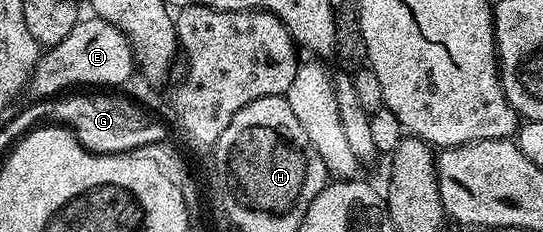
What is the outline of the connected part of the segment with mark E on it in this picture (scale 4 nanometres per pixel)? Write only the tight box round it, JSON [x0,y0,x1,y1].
[27,19,134,98]

